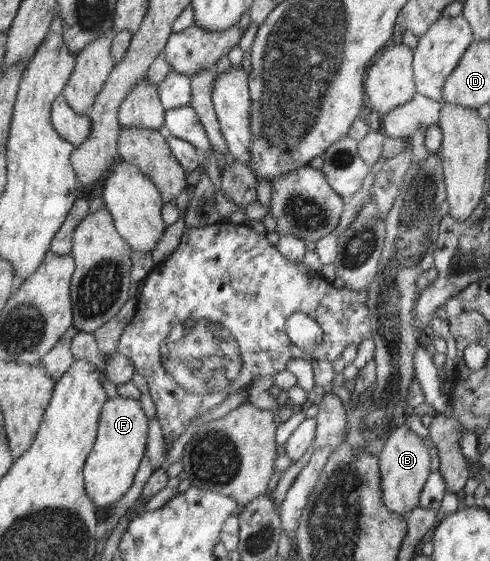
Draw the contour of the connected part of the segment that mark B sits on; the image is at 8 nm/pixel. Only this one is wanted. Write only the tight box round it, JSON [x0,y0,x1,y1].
[378,424,432,517]

